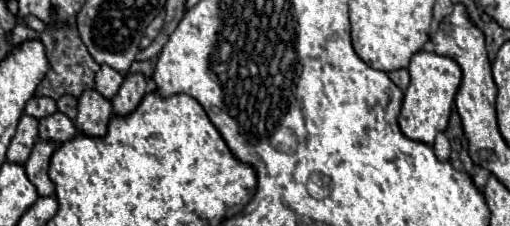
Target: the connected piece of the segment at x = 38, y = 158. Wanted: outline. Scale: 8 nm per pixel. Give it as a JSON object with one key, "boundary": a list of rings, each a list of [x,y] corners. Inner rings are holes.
{"boundary":[[[38,139],[36,145],[32,147],[32,153],[30,153],[26,165],[24,165],[26,175],[36,185],[40,197],[46,197],[46,195],[54,193],[54,183],[48,177],[48,165],[50,165],[50,157],[52,157],[54,149],[56,149],[54,141]]]}

